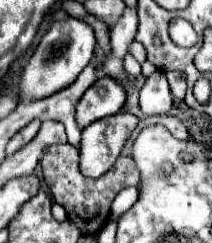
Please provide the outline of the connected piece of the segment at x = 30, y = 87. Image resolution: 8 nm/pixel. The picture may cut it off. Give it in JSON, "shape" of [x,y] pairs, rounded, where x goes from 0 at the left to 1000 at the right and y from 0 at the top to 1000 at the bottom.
{"shape":[[[316,74],[316,82],[250,91],[108,288],[108,313],[80,362],[99,420],[184,412],[316,362],[335,337],[354,337],[373,296],[429,255],[439,198],[448,198],[448,140],[401,82]]]}

